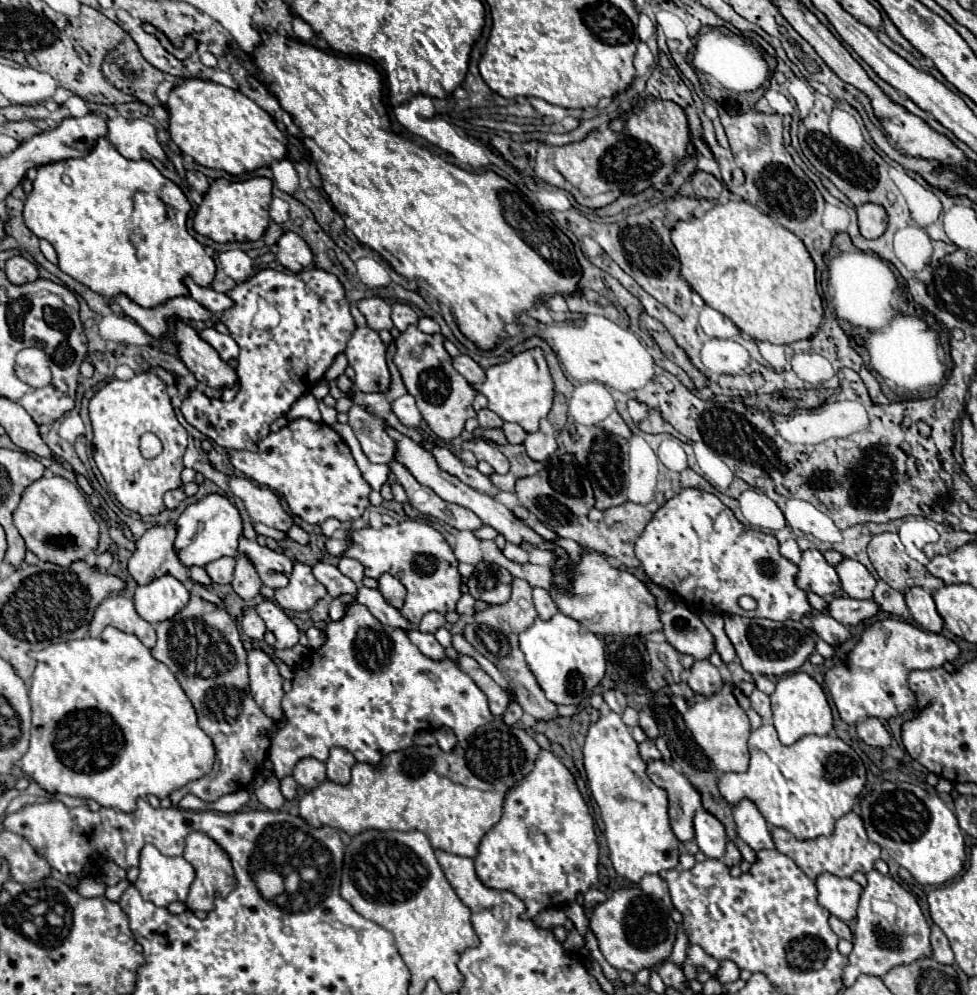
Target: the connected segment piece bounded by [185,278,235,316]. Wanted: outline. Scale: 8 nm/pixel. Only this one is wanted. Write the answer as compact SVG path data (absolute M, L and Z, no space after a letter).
M185 278L185 284L189 288L189 296L197 300L201 306L211 310L215 316L221 316L227 308L231 308L235 302L227 294L219 294L213 288L201 288L191 278Z

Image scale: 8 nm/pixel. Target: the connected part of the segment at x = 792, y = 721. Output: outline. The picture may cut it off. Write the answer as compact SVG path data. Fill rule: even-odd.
M793 672L783 676L777 682L775 692L771 694L771 710L773 710L773 724L779 732L779 740L787 746L797 742L807 734L831 734L833 732L833 712L827 702L827 696L817 680L813 680L805 672Z

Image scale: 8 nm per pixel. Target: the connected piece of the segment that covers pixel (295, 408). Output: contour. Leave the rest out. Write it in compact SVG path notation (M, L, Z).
M307 392L307 396L301 396L301 398L291 406L291 410L287 412L287 418L289 418L289 420L295 420L295 418L307 418L307 420L317 422L317 414L319 414L317 400L315 400L313 394Z

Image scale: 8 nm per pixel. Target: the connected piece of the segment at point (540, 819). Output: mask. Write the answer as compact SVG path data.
M541 750L533 772L527 778L523 778L523 782L517 788L511 788L507 792L501 822L497 822L491 828L491 836L485 836L481 840L479 852L473 860L475 872L485 886L513 892L525 904L525 920L533 920L541 910L551 908L553 896L557 908L567 906L575 902L579 892L587 892L597 882L599 844L593 828L593 818L589 816L589 808L583 796L579 794L575 778L549 750Z

